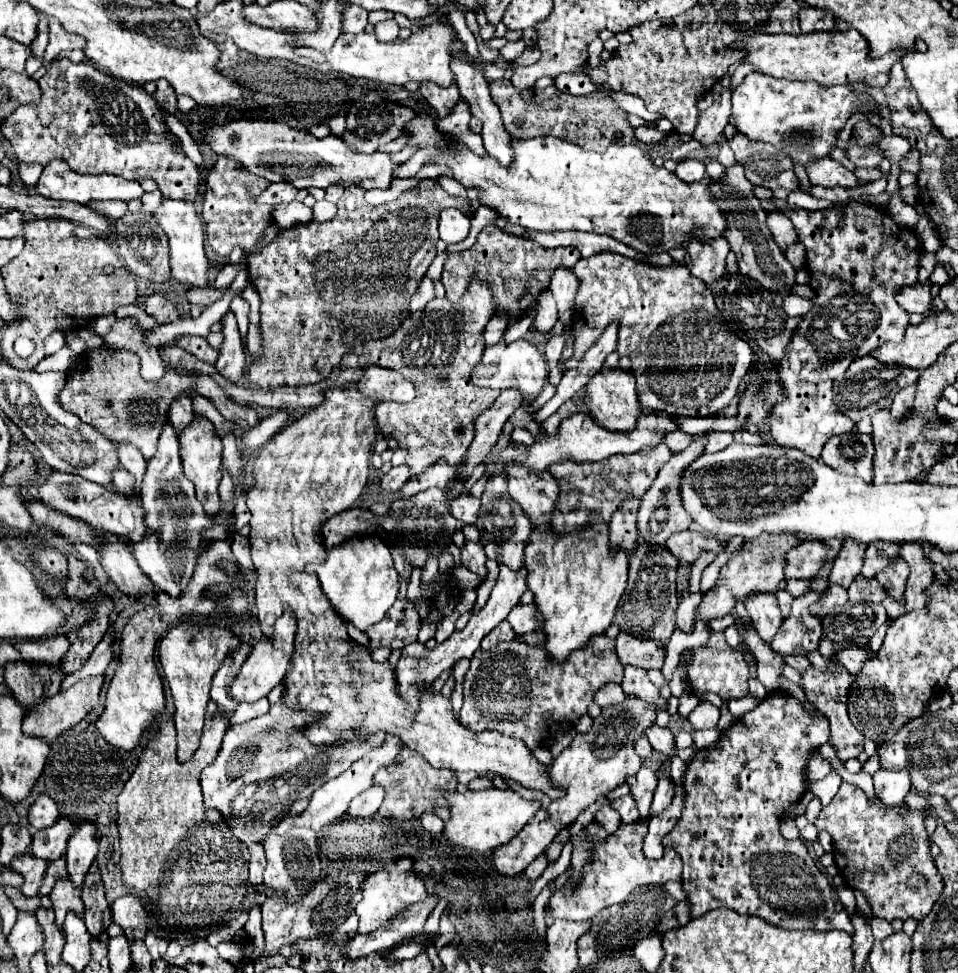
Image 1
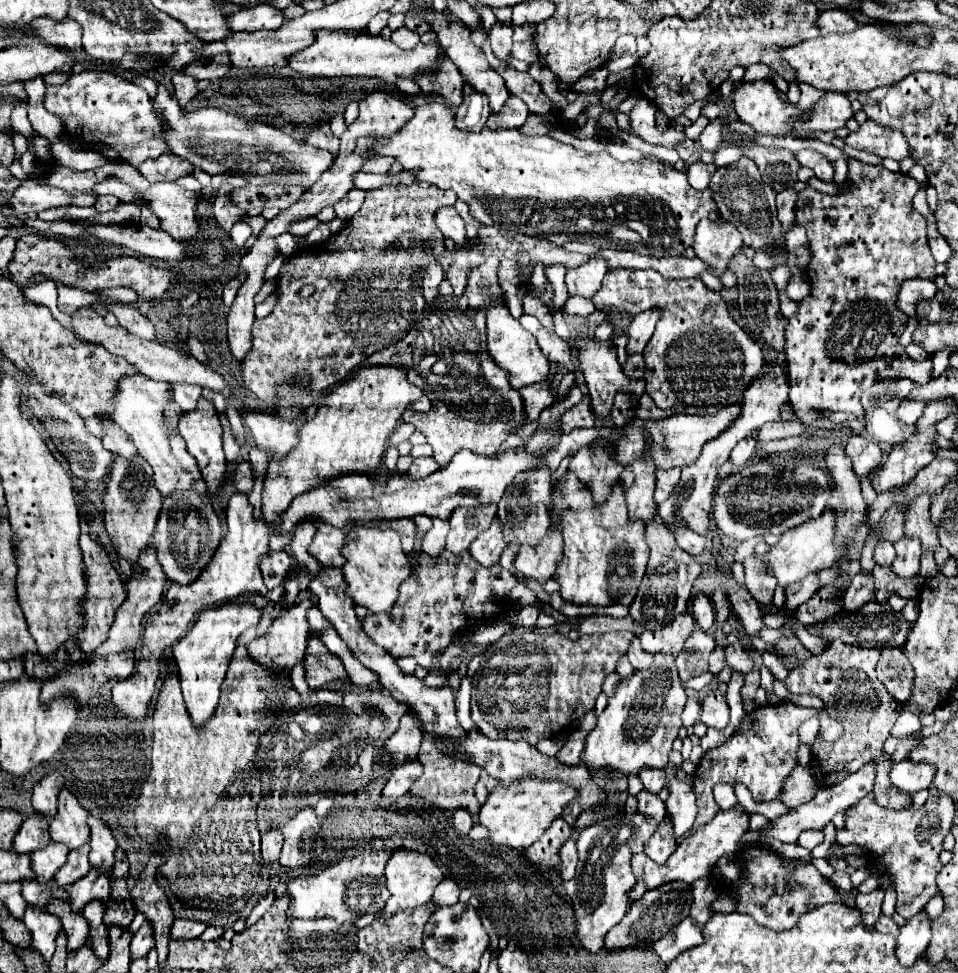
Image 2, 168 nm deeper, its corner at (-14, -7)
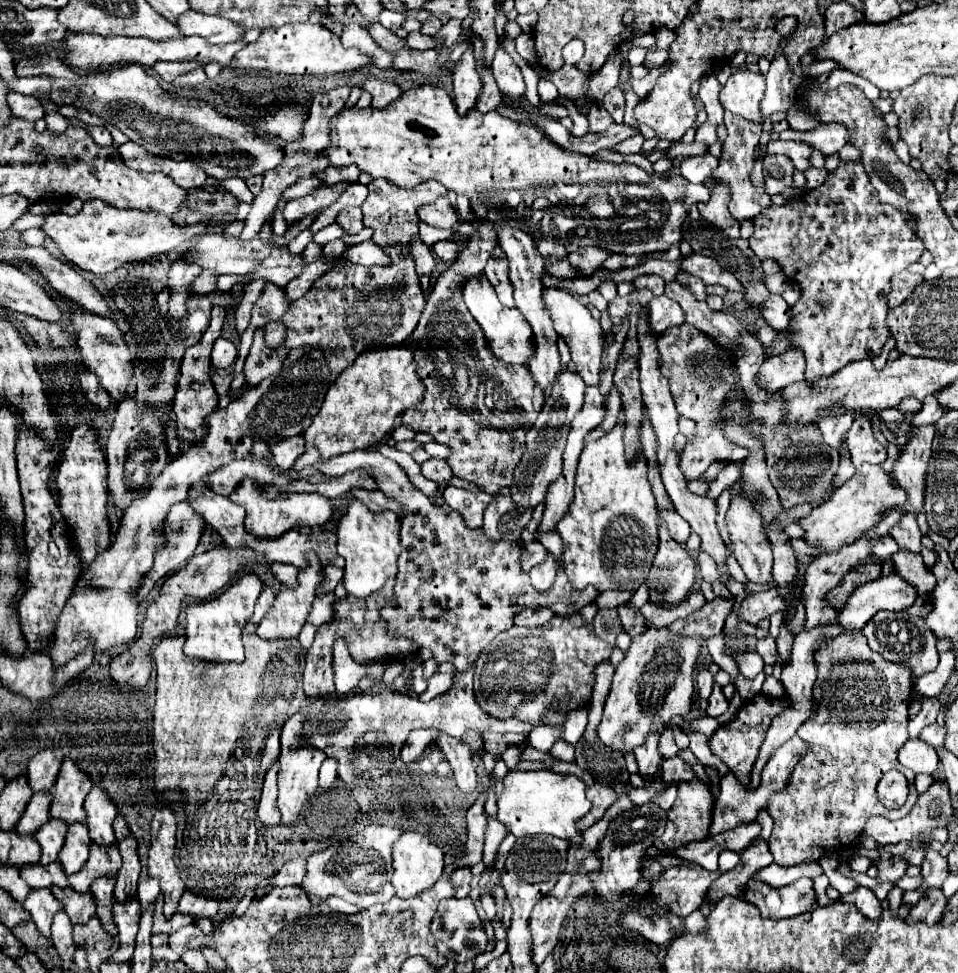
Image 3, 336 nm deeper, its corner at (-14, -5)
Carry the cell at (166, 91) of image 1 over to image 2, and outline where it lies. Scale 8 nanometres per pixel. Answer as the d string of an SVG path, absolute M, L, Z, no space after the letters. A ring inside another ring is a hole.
M176 73L172 77L172 85L174 85L174 95L178 99L178 103L184 107L196 93L198 93L198 81L194 77L188 77L188 75L182 75L182 73Z

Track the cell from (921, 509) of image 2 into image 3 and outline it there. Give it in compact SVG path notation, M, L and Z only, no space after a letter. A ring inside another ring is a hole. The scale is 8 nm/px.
M934 425L912 427L910 441L902 447L902 455L896 459L892 473L896 473L898 485L906 491L908 499L902 505L904 513L918 515L924 509L926 493L926 469L932 457L932 439L936 435Z

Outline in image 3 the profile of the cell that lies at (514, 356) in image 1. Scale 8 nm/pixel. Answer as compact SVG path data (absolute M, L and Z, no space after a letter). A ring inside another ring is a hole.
M484 275L472 277L466 281L466 285L462 289L462 299L464 299L468 311L474 315L474 319L480 323L480 327L482 327L488 343L490 343L490 349L494 351L494 355L500 361L526 365L532 359L536 345L534 345L534 333L532 333L530 323L524 319L524 315L516 307L508 309L498 301L492 283Z

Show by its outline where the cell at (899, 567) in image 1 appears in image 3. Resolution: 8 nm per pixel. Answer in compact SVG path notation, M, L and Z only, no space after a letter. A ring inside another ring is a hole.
M904 513L900 523L896 523L892 527L890 535L900 545L900 549L908 549L912 553L920 553L920 549L922 549L922 533L918 529L916 517L908 517L908 513Z

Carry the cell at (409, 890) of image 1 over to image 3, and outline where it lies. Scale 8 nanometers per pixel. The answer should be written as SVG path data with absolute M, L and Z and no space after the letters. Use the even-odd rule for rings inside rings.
M406 831L402 833L396 847L392 849L392 867L394 867L392 885L396 889L396 897L402 897L402 899L418 897L424 891L432 889L434 883L440 879L444 871L444 853L428 837L414 833L414 831Z

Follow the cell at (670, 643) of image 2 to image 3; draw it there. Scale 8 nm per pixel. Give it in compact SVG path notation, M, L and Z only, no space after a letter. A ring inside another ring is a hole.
M716 597L714 603L706 603L702 609L694 611L686 619L678 619L668 625L670 631L684 635L684 637L712 637L722 633L722 625L726 615L732 611L732 601Z

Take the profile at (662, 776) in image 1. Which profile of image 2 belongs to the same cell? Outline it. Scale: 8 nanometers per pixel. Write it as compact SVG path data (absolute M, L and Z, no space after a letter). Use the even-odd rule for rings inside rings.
M620 813L608 817L596 825L582 829L578 837L578 867L570 881L564 881L566 893L574 901L576 911L576 937L590 951L598 953L604 945L604 935L622 921L626 911L632 907L628 899L636 877L632 875L630 859L636 851L644 851L644 843L654 835L658 823L642 813Z

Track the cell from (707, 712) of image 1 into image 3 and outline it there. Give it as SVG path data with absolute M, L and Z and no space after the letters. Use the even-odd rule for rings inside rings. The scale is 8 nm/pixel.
M714 685L712 689L712 695L708 697L708 707L706 707L706 713L710 717L720 717L722 713L728 711L728 699L724 697L722 693L722 687L720 685Z

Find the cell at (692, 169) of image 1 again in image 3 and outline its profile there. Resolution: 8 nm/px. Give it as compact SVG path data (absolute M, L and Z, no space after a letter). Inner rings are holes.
M712 155L688 157L682 161L680 171L682 171L682 177L688 179L690 183L704 183L710 177L710 173L716 169L716 165L718 165L718 159Z

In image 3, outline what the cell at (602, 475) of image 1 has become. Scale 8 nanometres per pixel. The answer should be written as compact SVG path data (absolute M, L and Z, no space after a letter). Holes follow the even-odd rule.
M612 389L610 391L610 395L606 397L606 407L608 407L608 415L606 415L606 429L608 429L608 423L614 419L614 417L618 417L618 413L622 411L622 405L620 405L620 395L618 395L618 391L616 389Z

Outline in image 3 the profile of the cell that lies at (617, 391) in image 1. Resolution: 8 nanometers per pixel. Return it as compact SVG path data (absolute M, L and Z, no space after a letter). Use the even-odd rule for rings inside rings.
M546 289L544 291L544 301L546 307L550 311L550 317L554 321L554 329L556 333L560 333L564 337L564 341L570 347L570 355L572 361L576 363L580 377L584 379L586 385L600 385L600 369L602 369L602 353L604 353L604 345L606 345L606 335L604 329L600 327L600 323L590 315L588 307L576 299L574 295L566 293L566 291L558 291L558 289Z

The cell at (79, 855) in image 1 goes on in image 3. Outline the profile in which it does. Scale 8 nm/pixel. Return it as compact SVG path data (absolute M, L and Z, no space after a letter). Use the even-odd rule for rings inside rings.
M94 785L94 789L88 793L88 797L84 801L84 809L88 815L86 825L90 831L90 839L102 847L114 845L116 837L114 837L112 823L118 815L118 809L116 809L116 805L110 803L106 793L98 785Z

